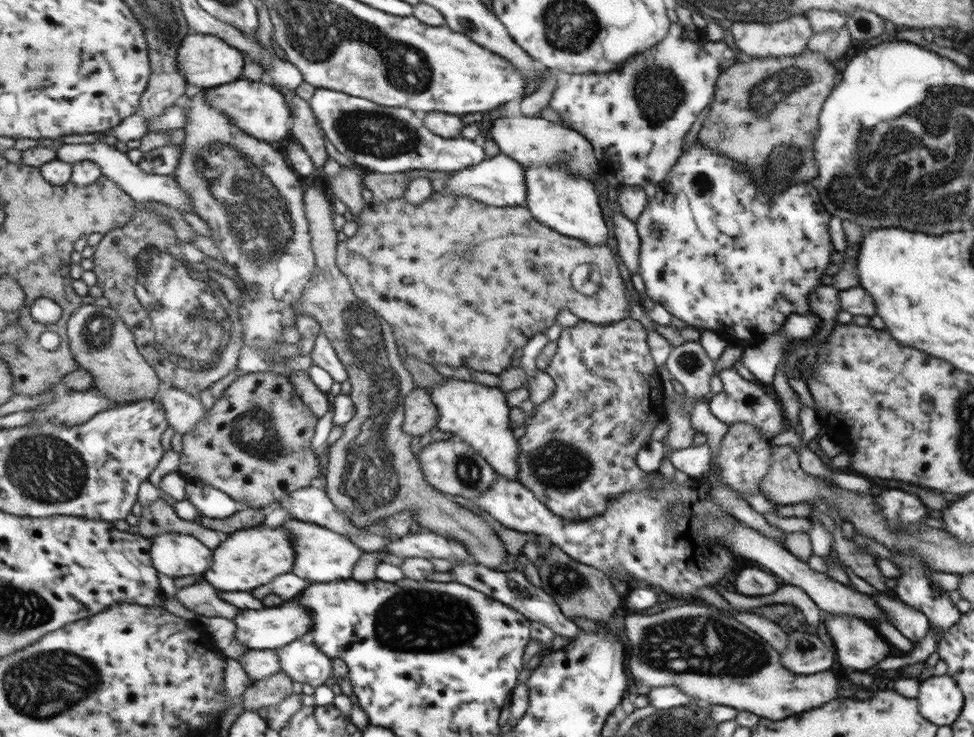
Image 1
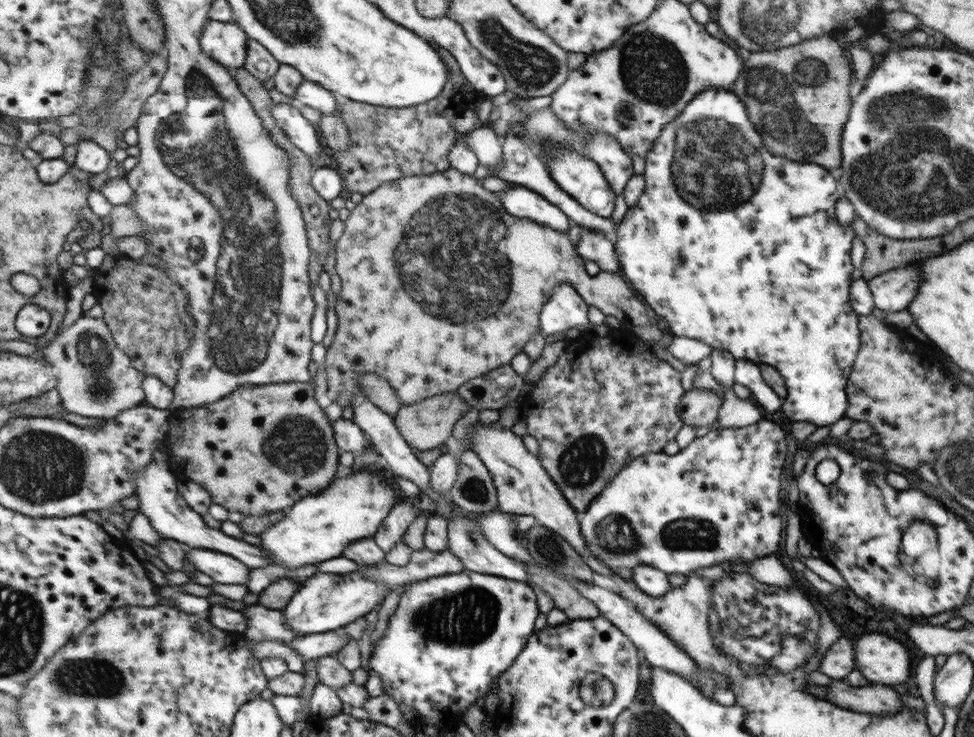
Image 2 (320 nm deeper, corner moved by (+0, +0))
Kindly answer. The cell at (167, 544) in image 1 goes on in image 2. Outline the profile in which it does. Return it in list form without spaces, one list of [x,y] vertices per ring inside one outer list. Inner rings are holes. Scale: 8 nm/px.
[[[181,544],[185,551],[185,559],[190,566],[196,566],[199,570],[209,575],[219,584],[243,584],[246,586],[249,580],[247,573],[251,574],[248,566],[245,566],[238,558],[230,554],[223,554],[206,548],[193,548],[187,544]]]

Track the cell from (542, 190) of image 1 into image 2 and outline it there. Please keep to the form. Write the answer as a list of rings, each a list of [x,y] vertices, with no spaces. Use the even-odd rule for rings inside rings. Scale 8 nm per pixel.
[[[579,228],[580,239],[575,251],[582,259],[593,260],[600,268],[602,274],[615,275],[619,270],[616,252],[613,252],[613,244],[605,239],[602,232],[589,231]]]

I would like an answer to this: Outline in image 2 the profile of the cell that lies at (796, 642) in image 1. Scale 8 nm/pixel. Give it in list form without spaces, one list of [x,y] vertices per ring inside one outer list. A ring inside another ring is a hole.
[[[839,638],[839,642],[833,642],[831,650],[827,650],[821,658],[819,672],[825,674],[825,676],[831,676],[835,680],[841,680],[851,670],[855,670],[853,644],[847,638]]]

